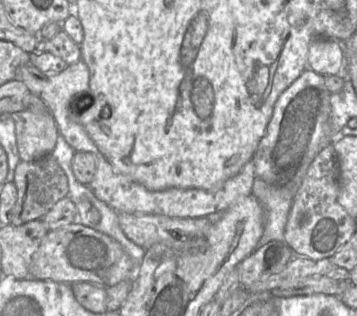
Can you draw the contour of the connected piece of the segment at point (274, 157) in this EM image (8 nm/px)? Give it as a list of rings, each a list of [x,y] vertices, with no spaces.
[[[306,69],[279,96],[265,134],[253,156],[255,175],[258,178],[277,187],[293,189],[295,195],[314,158],[332,143],[330,95],[324,76]]]

